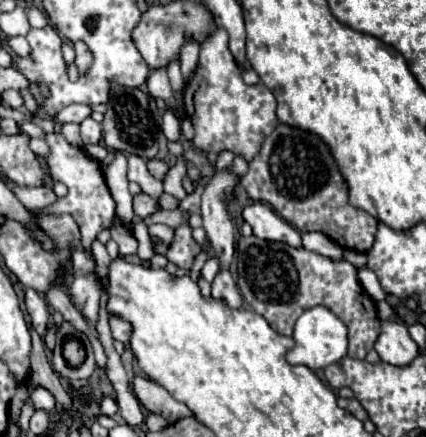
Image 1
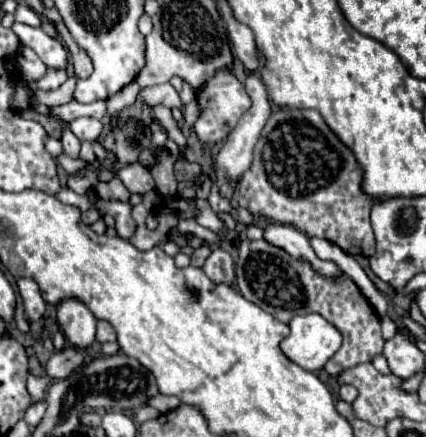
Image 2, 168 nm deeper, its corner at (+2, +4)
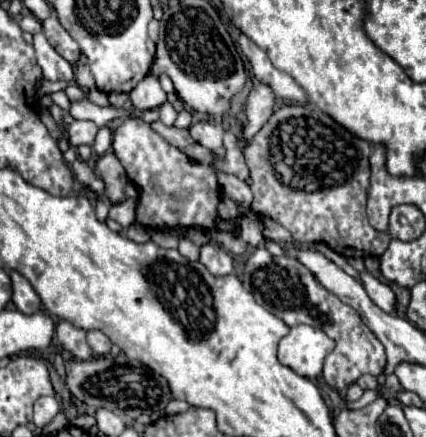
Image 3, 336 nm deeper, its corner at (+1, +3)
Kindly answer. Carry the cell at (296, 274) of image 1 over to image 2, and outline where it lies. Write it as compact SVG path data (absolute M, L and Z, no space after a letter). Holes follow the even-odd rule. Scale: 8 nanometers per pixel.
M248 240L240 242L240 258L236 262L236 284L240 294L272 314L276 320L288 324L298 314L320 314L342 334L344 342L340 350L326 362L324 370L330 376L338 376L344 368L354 368L362 362L372 362L374 356L382 354L384 340L380 332L380 322L364 294L348 278L322 278L312 270L308 262L294 260L284 250L268 244L266 240Z

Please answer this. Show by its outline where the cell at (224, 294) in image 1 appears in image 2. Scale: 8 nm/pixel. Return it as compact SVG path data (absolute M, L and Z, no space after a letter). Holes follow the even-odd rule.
M222 248L212 250L212 254L206 258L202 268L212 278L212 282L226 282L226 284L234 282L234 262L232 262L232 256L226 250L222 250Z

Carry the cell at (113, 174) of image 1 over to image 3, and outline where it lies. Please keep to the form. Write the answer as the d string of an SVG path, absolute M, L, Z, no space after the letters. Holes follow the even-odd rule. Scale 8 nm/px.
M101 127L99 133L97 133L97 137L95 137L93 151L95 151L97 155L105 155L109 149L111 149L111 129Z

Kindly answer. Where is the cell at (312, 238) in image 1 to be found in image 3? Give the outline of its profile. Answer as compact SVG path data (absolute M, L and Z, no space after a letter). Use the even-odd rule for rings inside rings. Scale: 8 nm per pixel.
M359 271L359 277L361 277L361 283L363 283L367 295L371 297L371 301L373 301L377 307L381 307L385 313L393 313L393 309L395 309L395 295L393 295L393 291L391 291L387 285L379 283L379 281L377 281L371 273L367 273L367 271Z

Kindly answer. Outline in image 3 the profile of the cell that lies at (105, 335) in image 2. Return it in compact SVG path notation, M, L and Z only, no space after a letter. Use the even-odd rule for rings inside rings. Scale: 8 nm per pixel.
M97 329L87 333L87 343L89 343L89 347L93 349L95 355L107 355L107 353L111 351L111 341L109 341L109 337L107 337L105 333L97 331Z

